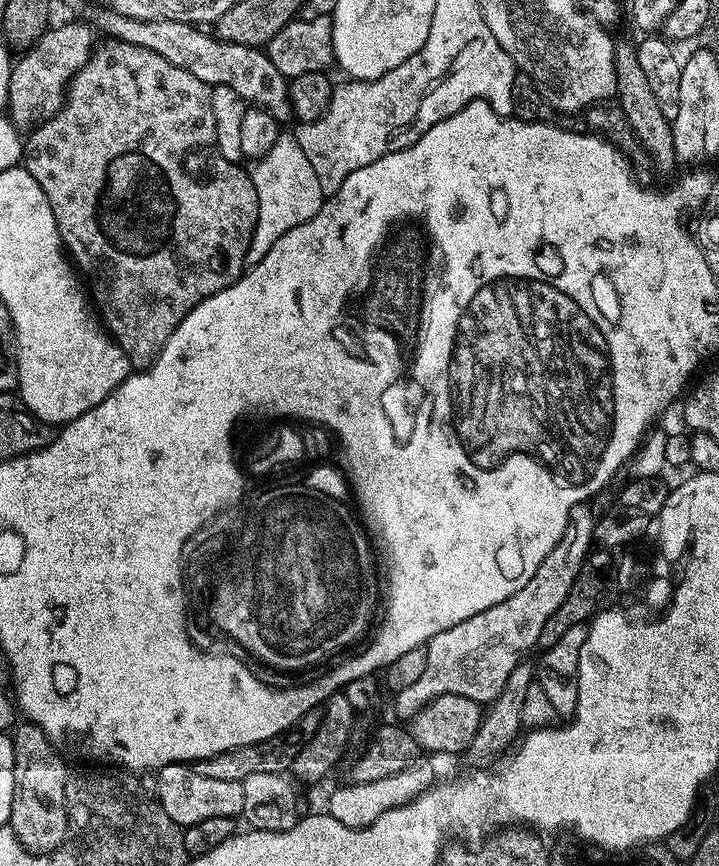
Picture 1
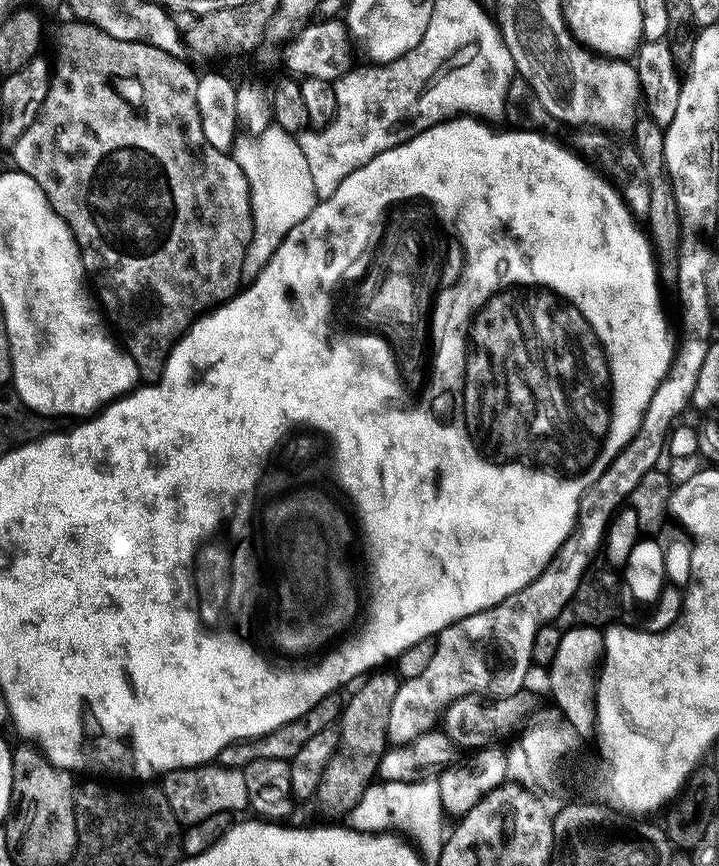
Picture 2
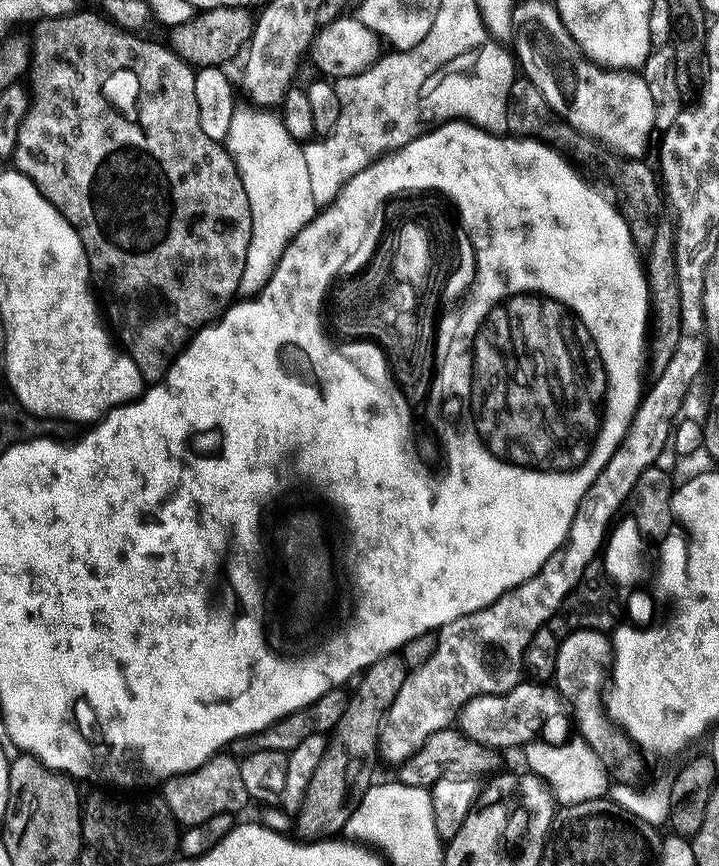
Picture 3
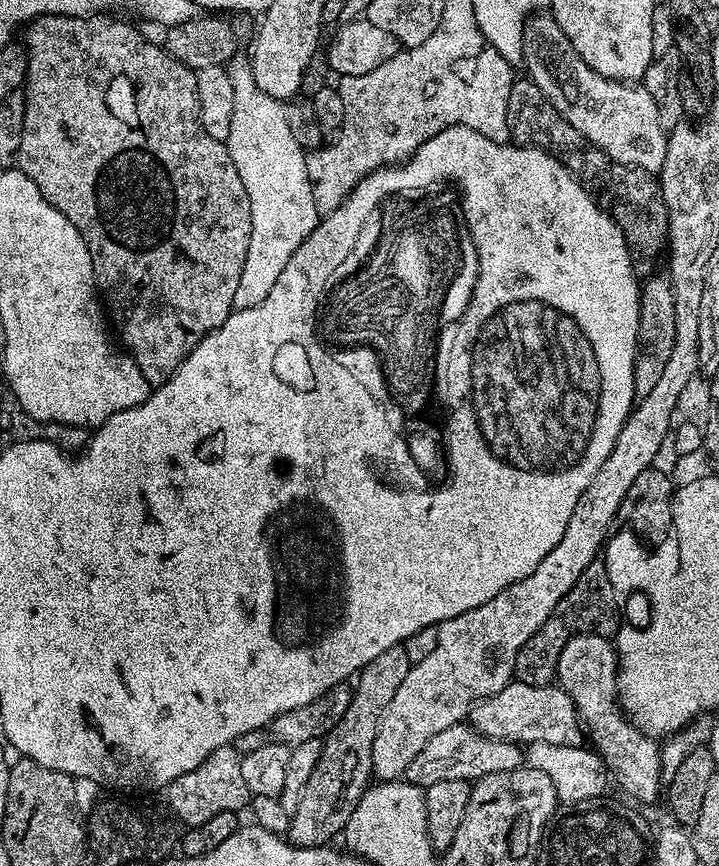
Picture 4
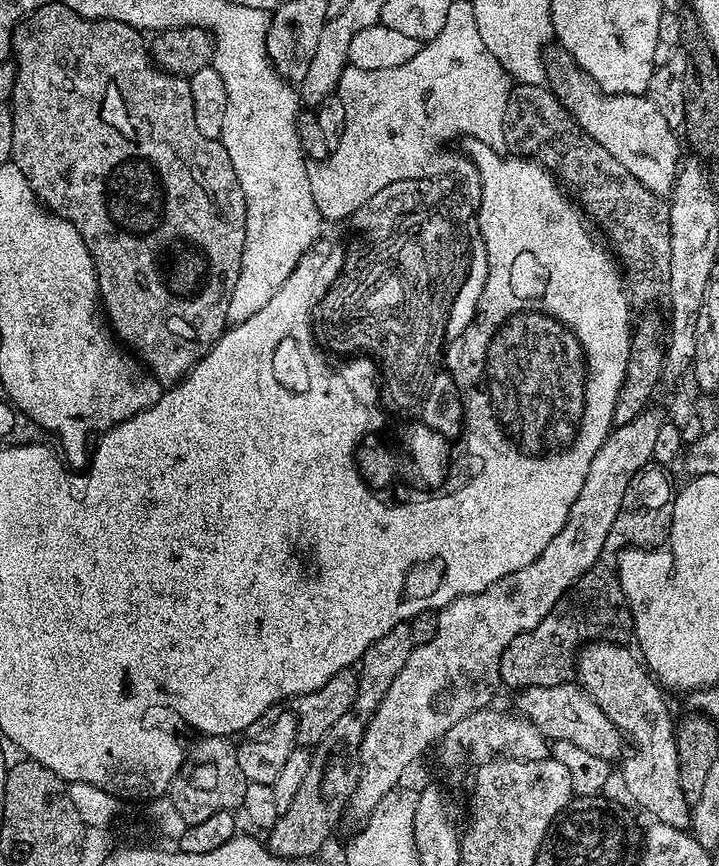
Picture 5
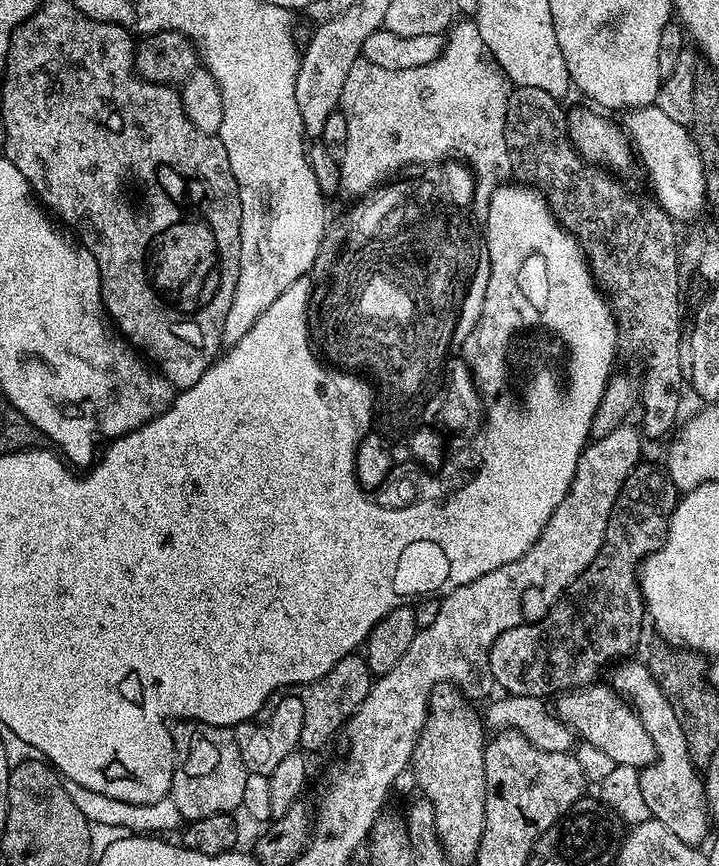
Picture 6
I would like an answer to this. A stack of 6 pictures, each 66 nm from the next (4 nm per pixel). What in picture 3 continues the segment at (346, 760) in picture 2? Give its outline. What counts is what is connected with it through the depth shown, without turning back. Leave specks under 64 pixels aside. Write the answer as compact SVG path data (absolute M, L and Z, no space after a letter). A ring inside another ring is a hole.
M393 654L390 656L384 656L380 660L376 660L370 667L365 668L362 675L355 681L356 689L351 689L348 705L346 710L342 710L342 718L338 718L338 726L333 728L330 735L328 736L328 749L326 754L322 756L322 762L318 764L318 770L314 770L314 778L310 778L310 790L306 794L306 798L302 802L300 811L295 813L294 820L296 820L296 828L301 837L304 838L332 838L337 834L343 833L346 822L350 818L350 814L358 806L358 802L366 794L366 790L372 787L374 783L374 777L372 775L376 772L376 760L380 756L380 728L384 725L384 716L388 712L388 707L394 702L394 698L398 698L398 690L402 690L402 682L406 675L406 669L404 663L399 655Z

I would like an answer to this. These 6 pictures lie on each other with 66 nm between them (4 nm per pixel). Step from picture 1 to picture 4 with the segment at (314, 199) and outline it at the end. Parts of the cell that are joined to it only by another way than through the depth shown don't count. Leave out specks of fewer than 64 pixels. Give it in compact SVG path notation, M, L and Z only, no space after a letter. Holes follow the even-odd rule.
M247 63L235 64L230 68L234 112L226 143L230 158L238 170L238 178L242 178L242 186L246 186L246 194L250 198L250 246L246 250L246 266L242 266L242 282L238 282L238 290L234 290L236 299L232 303L233 309L238 310L243 306L260 304L262 298L266 298L268 290L274 288L274 282L278 282L278 274L282 274L282 266L290 260L290 254L294 254L294 250L298 250L298 246L316 228L318 213L306 174L306 152L298 146L296 135L290 130L285 105L255 86L251 67Z

